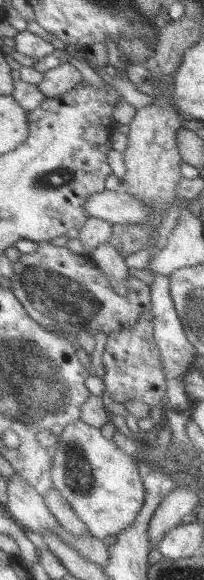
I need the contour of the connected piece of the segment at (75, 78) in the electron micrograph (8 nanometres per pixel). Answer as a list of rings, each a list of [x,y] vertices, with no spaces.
[[[62,63],[62,65],[54,67],[54,69],[44,71],[37,83],[37,88],[46,98],[55,98],[82,81],[80,73],[72,65]]]

